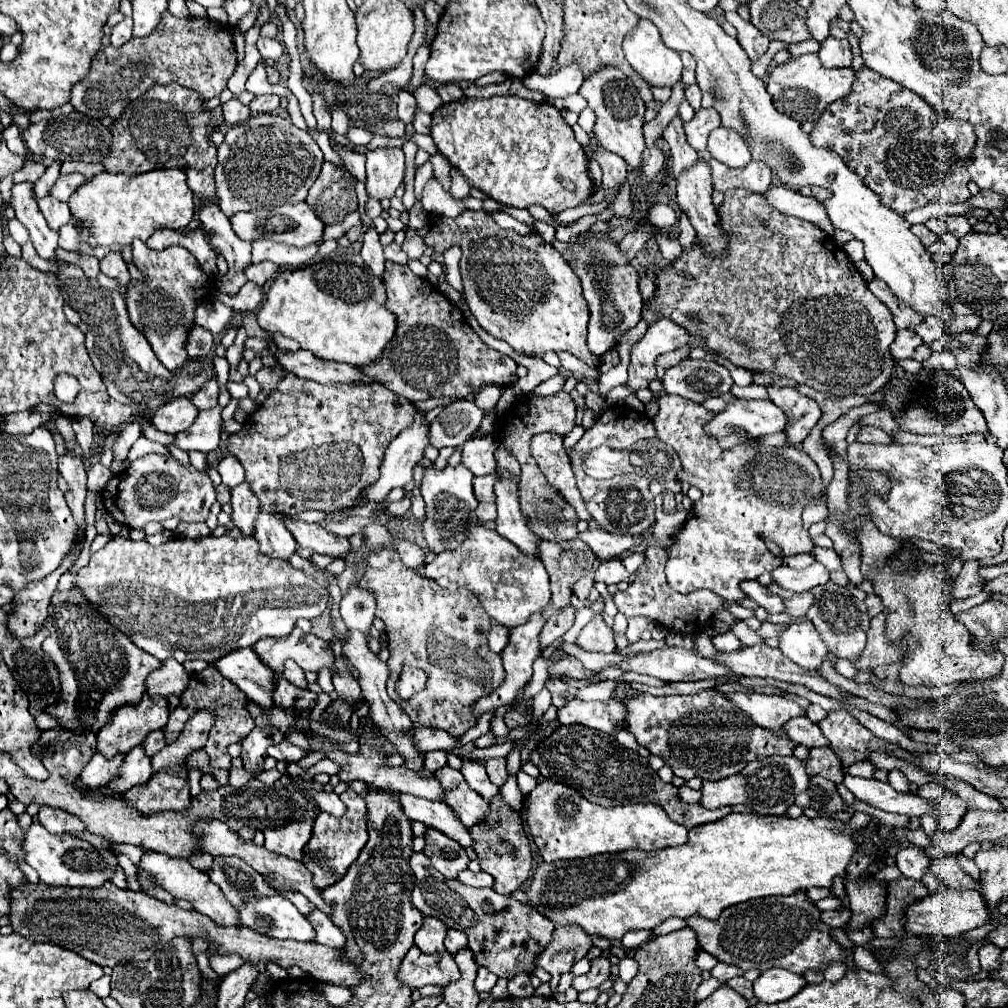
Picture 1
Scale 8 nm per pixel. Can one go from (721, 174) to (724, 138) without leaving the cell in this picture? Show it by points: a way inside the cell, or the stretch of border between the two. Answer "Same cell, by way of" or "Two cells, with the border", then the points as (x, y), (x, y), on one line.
Two cells, with the border (708, 157), (717, 159), (718, 161), (720, 161), (720, 163), (728, 165), (728, 167), (737, 168), (748, 165), (748, 163), (750, 163), (751, 160)

